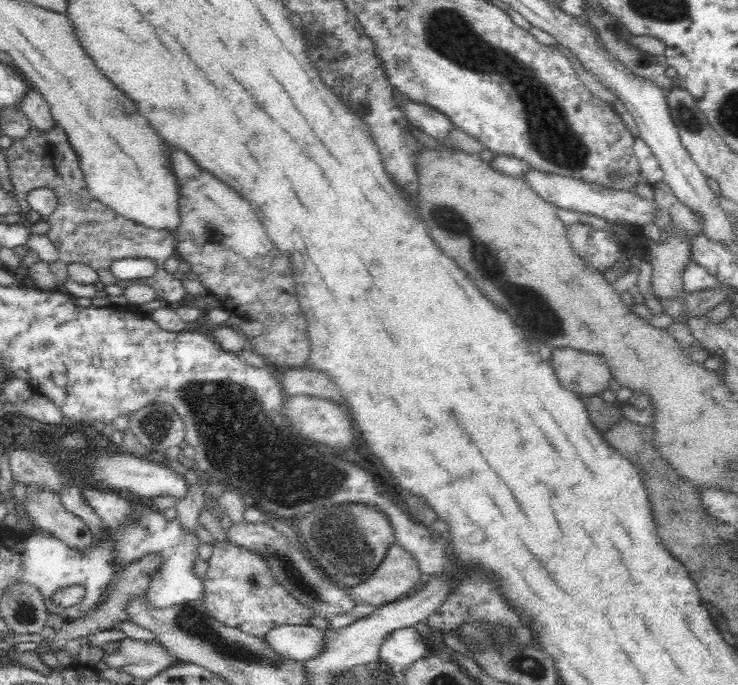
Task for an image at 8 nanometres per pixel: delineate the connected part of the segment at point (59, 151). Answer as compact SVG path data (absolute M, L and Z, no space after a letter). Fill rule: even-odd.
M58 125L52 132L39 132L32 127L26 138L16 140L6 149L6 160L10 165L9 180L13 187L13 198L18 202L20 214L29 215L32 211L28 196L33 190L45 187L56 193L58 205L48 217L51 230L47 237L58 250L60 261L90 266L98 274L98 281L105 285L116 282L122 288L128 288L132 284L148 285L165 304L178 302L186 296L181 280L176 280L164 267L164 263L176 254L176 236L170 231L148 228L136 221L116 216L114 210L92 198L87 190L77 156L67 140L67 135ZM129 257L151 259L158 267L156 274L152 278L117 280L111 272L111 265L116 260Z

